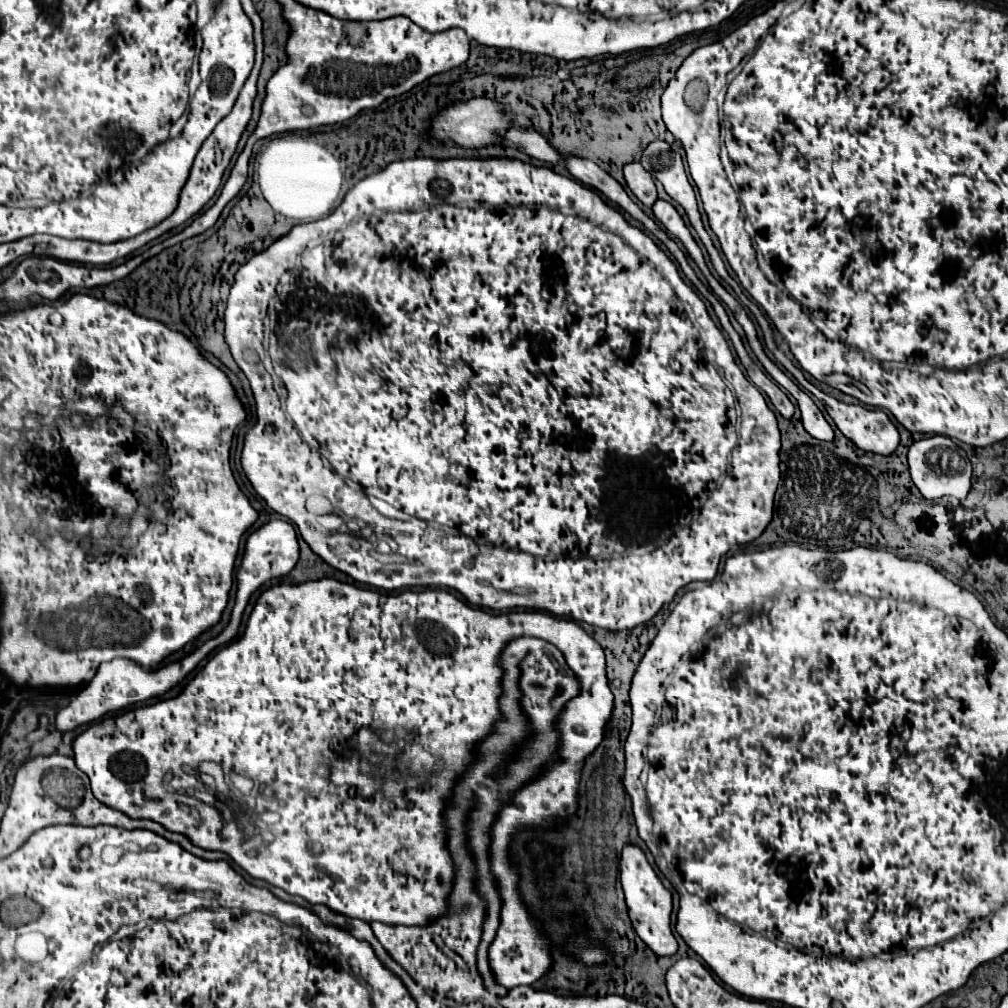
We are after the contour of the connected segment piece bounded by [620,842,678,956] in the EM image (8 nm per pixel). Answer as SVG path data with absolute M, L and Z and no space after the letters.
M626 842L622 856L620 856L620 880L626 894L626 904L630 912L632 926L636 934L646 942L650 950L654 950L658 956L674 956L678 952L678 942L670 928L670 914L672 914L672 894L662 884L654 868L650 866L644 850L636 844Z

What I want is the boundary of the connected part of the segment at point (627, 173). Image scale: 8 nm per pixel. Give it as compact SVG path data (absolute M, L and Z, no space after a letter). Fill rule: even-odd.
M632 162L624 166L624 178L628 188L632 190L632 194L644 204L644 206L652 206L656 202L656 186L654 180L650 176L650 172L646 172L642 168L642 164Z

